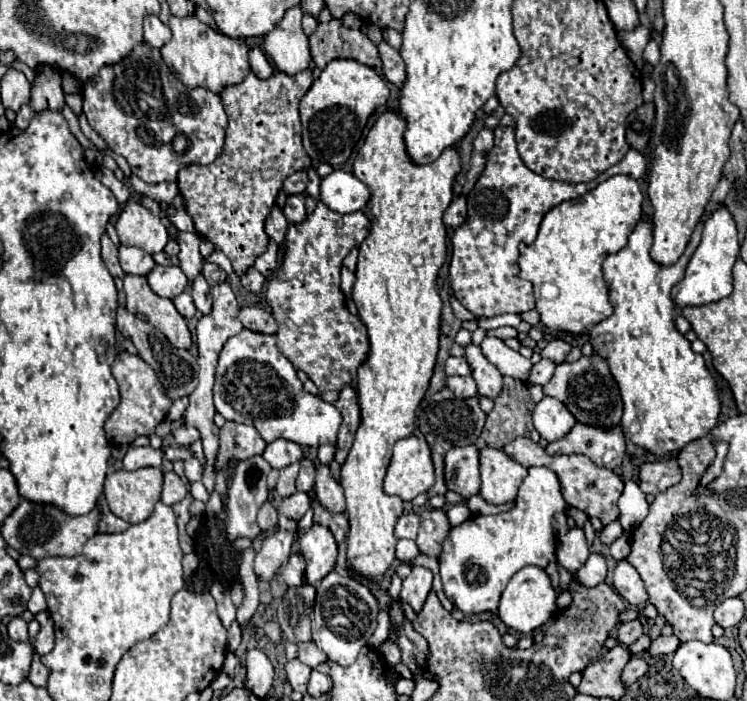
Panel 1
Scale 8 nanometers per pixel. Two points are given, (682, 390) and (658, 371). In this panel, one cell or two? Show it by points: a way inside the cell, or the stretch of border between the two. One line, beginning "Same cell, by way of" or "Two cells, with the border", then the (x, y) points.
Same cell, by way of (676, 389)

